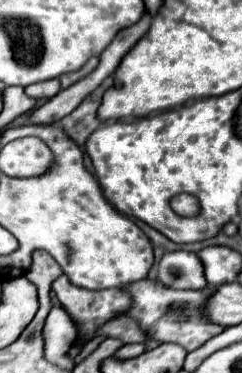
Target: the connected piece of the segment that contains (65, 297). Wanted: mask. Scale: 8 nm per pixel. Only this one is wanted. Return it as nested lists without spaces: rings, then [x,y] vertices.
[[[65,275],[53,281],[53,291],[65,311],[75,319],[83,337],[91,335],[111,317],[125,313],[125,307],[129,307],[129,295],[125,295],[123,289],[103,289],[103,293],[89,291],[75,287]]]

